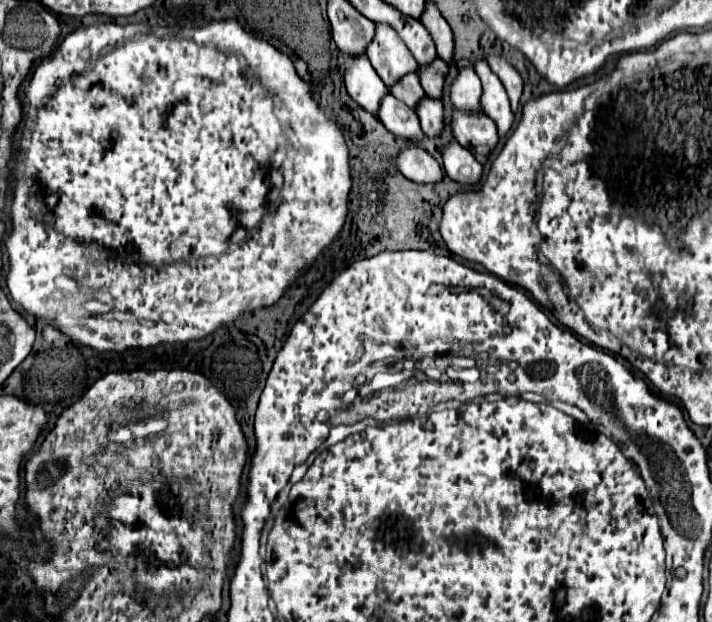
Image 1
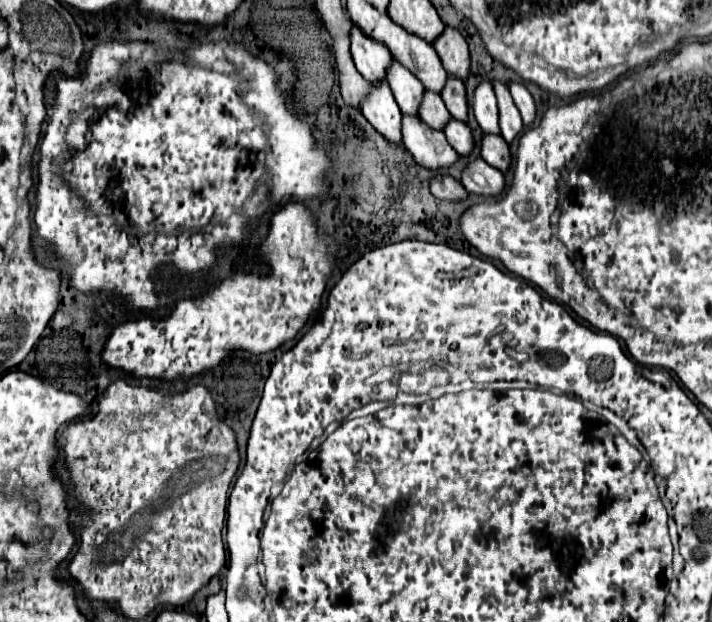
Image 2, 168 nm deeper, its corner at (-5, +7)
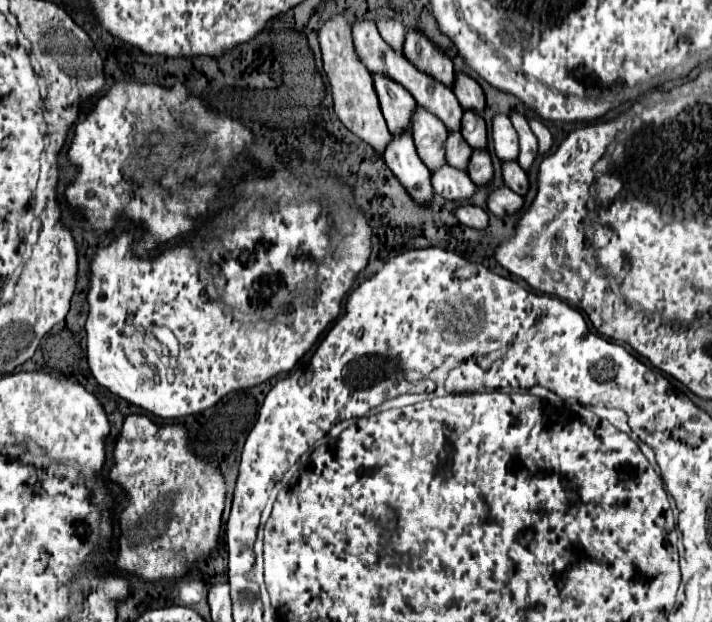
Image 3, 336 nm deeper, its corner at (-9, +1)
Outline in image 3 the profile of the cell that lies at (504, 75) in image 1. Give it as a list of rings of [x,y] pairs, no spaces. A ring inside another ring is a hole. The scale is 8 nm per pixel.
[[[528,120],[528,122],[530,122],[532,132],[534,132],[536,138],[538,138],[540,154],[546,154],[546,152],[552,148],[552,134],[550,134],[550,130],[548,130],[540,120]]]

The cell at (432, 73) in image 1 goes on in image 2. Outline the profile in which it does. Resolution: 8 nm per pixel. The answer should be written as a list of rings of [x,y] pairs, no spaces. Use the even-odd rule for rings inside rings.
[[[448,76],[444,88],[442,88],[442,100],[448,108],[448,112],[456,118],[466,122],[468,118],[468,102],[466,102],[466,90],[464,90],[464,82],[456,76]]]

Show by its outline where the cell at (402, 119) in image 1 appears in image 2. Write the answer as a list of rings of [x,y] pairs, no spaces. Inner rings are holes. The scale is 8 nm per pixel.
[[[402,114],[402,138],[414,160],[430,170],[446,168],[458,160],[458,154],[446,142],[446,136],[440,130],[430,128],[418,116]]]

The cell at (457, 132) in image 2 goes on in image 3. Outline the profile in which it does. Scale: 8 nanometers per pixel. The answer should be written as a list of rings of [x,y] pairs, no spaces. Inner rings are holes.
[[[474,150],[468,166],[468,174],[476,186],[488,186],[494,178],[494,168],[490,154],[484,150]]]

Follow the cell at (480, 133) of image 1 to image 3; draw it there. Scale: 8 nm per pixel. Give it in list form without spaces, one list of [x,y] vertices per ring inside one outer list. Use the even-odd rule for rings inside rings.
[[[504,162],[502,174],[504,174],[504,182],[510,190],[514,190],[520,196],[524,196],[528,192],[530,180],[528,180],[528,174],[518,166],[518,162]]]

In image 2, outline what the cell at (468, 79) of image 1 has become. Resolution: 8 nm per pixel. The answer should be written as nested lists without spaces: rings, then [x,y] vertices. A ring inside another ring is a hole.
[[[480,80],[472,94],[472,112],[476,122],[484,132],[500,132],[498,128],[498,106],[496,96],[492,92],[492,84],[488,80]]]

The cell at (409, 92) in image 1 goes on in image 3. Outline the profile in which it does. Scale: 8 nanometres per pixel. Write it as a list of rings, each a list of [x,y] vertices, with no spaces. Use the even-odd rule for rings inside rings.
[[[450,132],[448,140],[446,140],[446,158],[448,164],[458,168],[458,170],[466,170],[466,162],[470,162],[470,154],[472,148],[464,142],[460,132]]]

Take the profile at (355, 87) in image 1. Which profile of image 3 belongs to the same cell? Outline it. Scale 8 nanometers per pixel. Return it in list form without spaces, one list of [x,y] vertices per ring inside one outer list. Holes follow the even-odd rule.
[[[410,132],[392,138],[390,146],[384,152],[384,160],[416,204],[420,206],[432,204],[434,188],[430,182],[430,170],[420,160]]]

